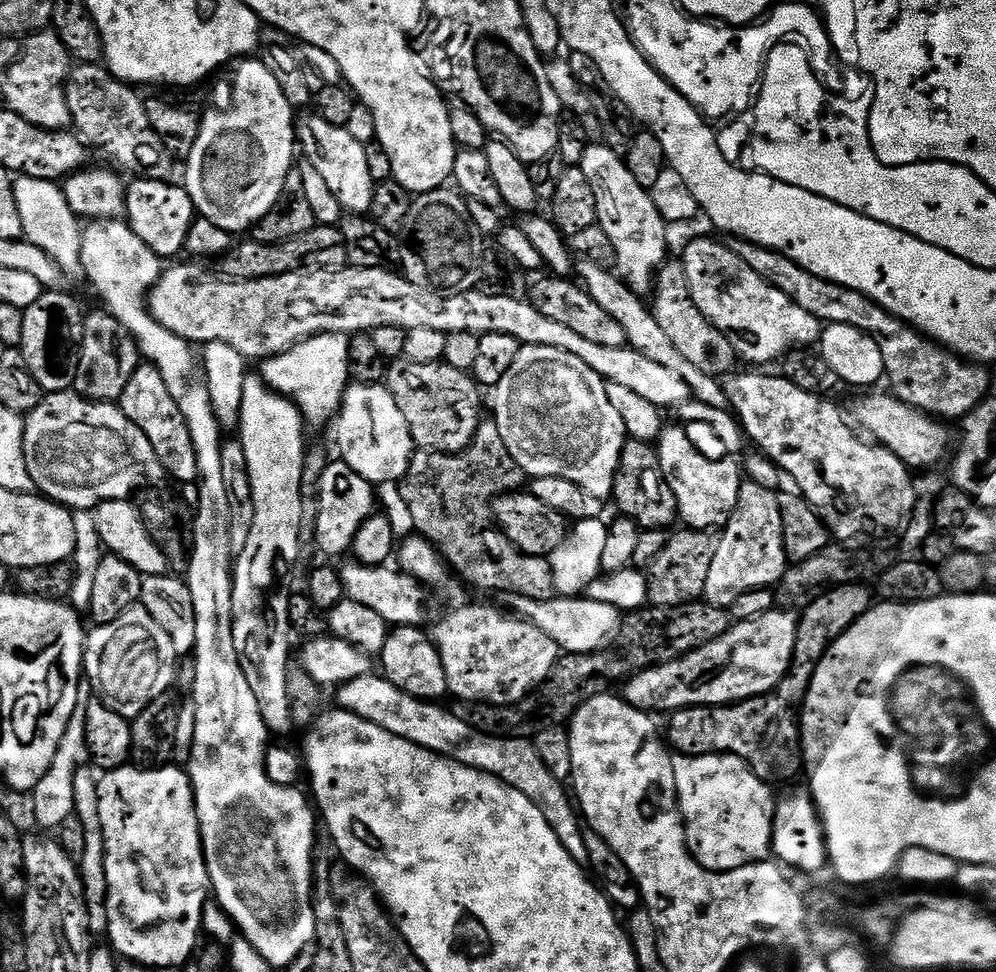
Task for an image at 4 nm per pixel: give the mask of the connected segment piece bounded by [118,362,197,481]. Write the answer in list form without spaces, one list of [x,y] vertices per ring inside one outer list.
[[[147,362],[141,363],[120,396],[118,407],[124,411],[126,418],[130,418],[130,422],[134,422],[134,426],[138,426],[138,430],[142,430],[142,434],[146,434],[146,438],[150,438],[150,446],[154,446],[169,477],[173,476],[176,480],[197,479],[196,455],[190,430],[174,398],[170,398],[170,390],[166,390],[166,382],[162,382],[162,374],[158,374],[156,368]]]

